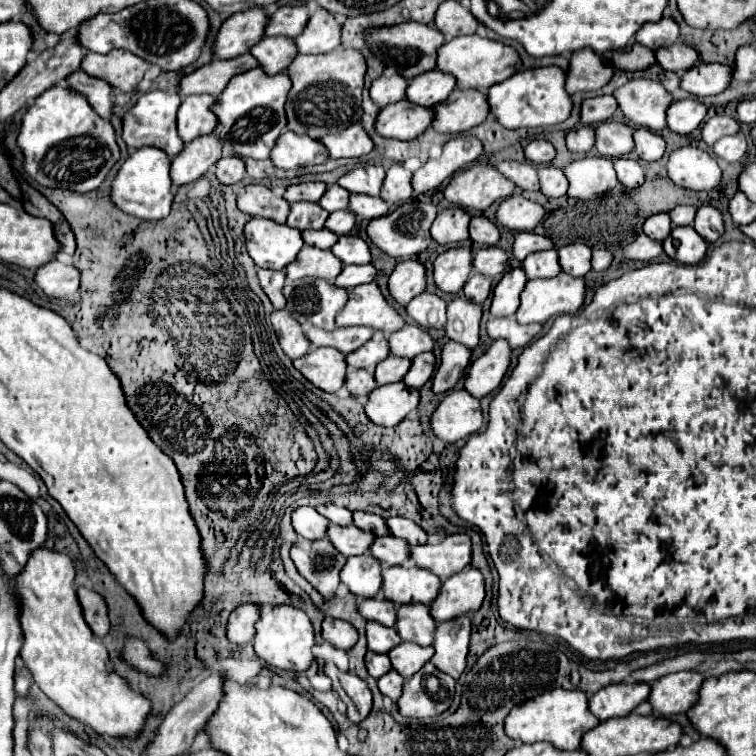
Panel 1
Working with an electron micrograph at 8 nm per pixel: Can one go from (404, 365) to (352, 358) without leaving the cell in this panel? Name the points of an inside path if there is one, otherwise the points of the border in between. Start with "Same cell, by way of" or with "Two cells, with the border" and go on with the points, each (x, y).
Two cells, with the border (373, 371), (375, 367), (380, 362), (382, 362), (382, 360), (386, 360), (386, 358), (388, 358), (388, 356), (391, 355)

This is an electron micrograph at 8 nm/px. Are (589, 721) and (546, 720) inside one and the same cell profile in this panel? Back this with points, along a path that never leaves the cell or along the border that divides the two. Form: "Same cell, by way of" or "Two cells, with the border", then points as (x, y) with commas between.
Same cell, by way of (561, 714)

